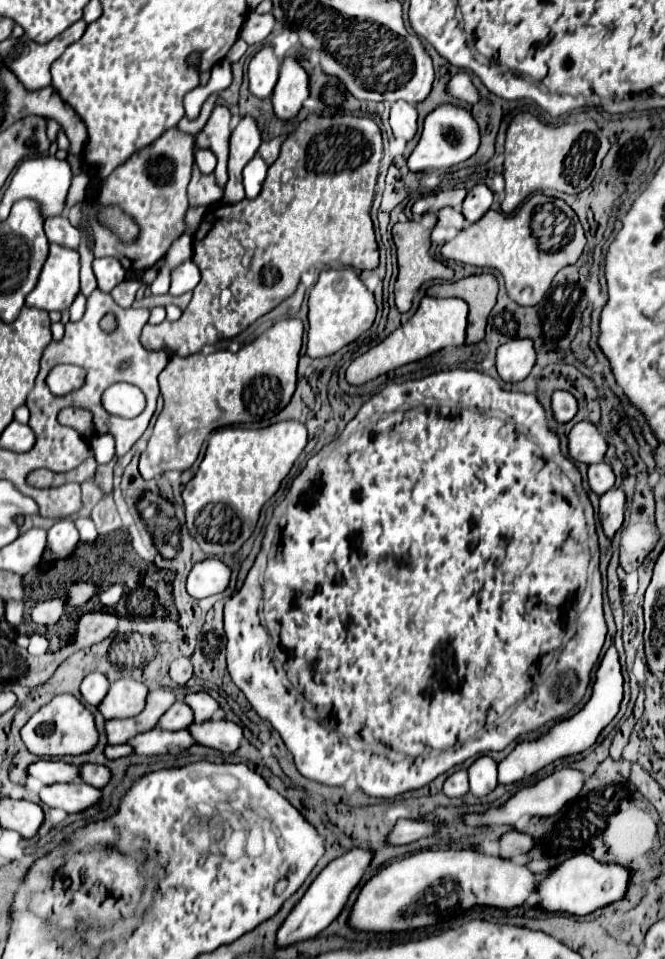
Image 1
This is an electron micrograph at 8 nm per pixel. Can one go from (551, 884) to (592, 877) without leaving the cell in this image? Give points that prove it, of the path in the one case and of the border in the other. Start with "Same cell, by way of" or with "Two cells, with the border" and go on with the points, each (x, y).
Same cell, by way of (572, 881)

